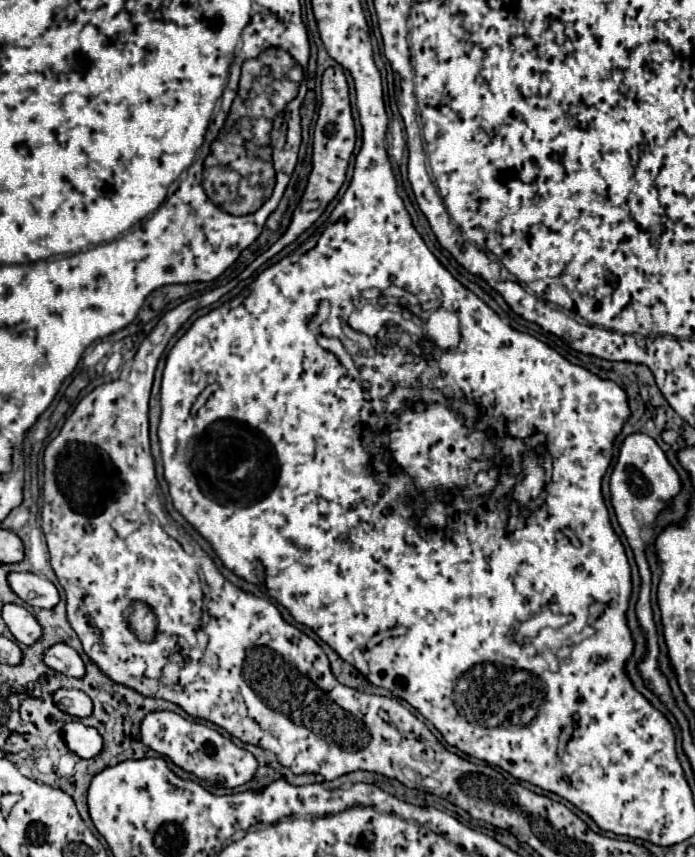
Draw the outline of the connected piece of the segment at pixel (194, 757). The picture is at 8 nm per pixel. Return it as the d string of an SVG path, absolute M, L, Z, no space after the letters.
M150 712L142 720L142 742L154 752L168 756L182 770L194 772L198 778L214 786L236 788L240 784L246 784L248 780L252 780L258 768L256 758L248 750L238 748L230 738L224 738L214 728L186 720L176 712Z

